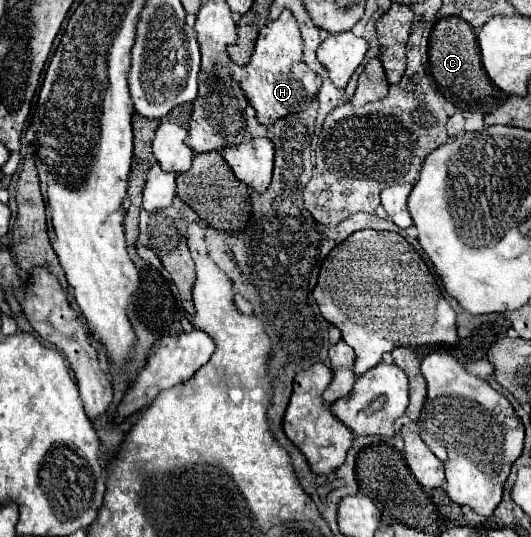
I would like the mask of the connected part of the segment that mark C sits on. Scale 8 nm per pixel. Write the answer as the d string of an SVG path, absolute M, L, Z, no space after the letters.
M457 16L441 18L435 24L429 38L429 64L431 64L431 74L435 76L437 84L447 88L453 96L461 100L481 100L493 92L493 84L481 64L481 54L475 40L475 32L465 20Z

